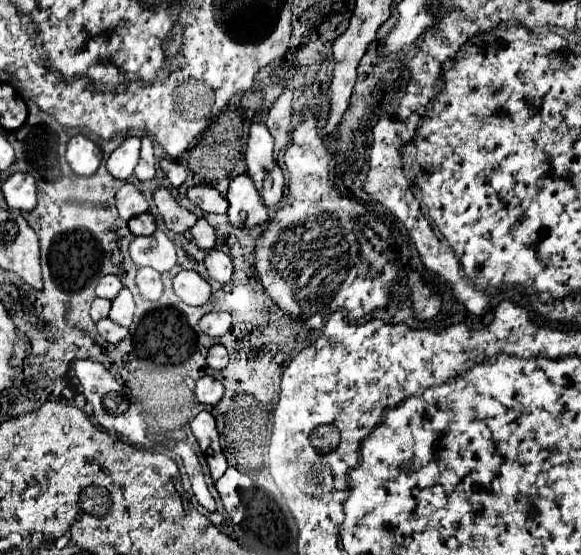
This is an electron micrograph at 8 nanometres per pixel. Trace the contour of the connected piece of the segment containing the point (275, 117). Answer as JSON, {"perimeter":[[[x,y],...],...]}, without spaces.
{"perimeter":[[[284,89],[282,95],[272,103],[268,119],[266,119],[266,127],[270,129],[270,133],[274,135],[274,153],[278,155],[282,147],[288,145],[288,135],[290,135],[290,119],[292,119],[292,91]]]}

